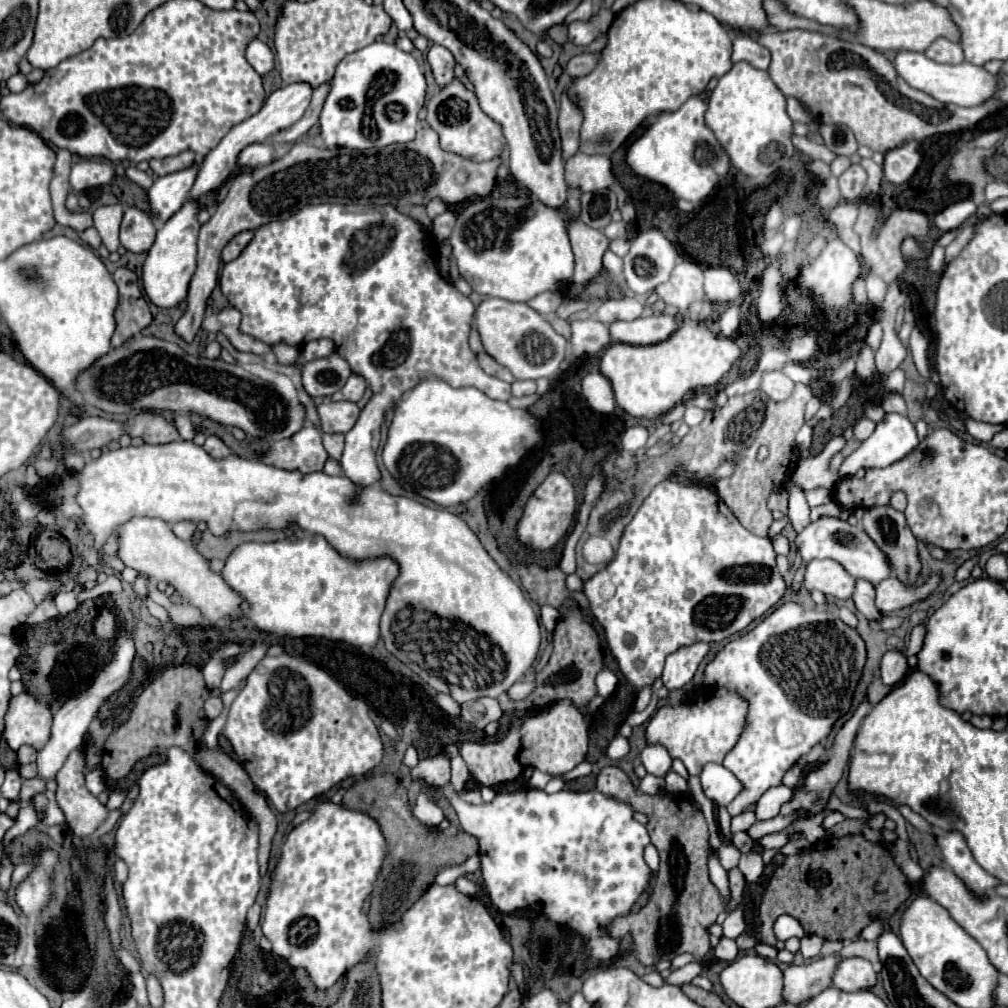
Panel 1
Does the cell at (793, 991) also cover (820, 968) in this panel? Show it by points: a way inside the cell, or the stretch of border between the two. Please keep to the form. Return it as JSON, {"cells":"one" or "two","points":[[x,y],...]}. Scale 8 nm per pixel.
{"cells":"one","points":[[807,982]]}

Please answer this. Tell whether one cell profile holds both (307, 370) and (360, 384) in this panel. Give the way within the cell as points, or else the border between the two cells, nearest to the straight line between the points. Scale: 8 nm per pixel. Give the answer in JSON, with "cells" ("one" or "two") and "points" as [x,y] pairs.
{"cells":"two","points":[[330,399],[331,396],[334,393],[336,393],[336,391],[340,391],[340,389],[344,387],[346,381],[350,378],[350,375],[353,374]]}

